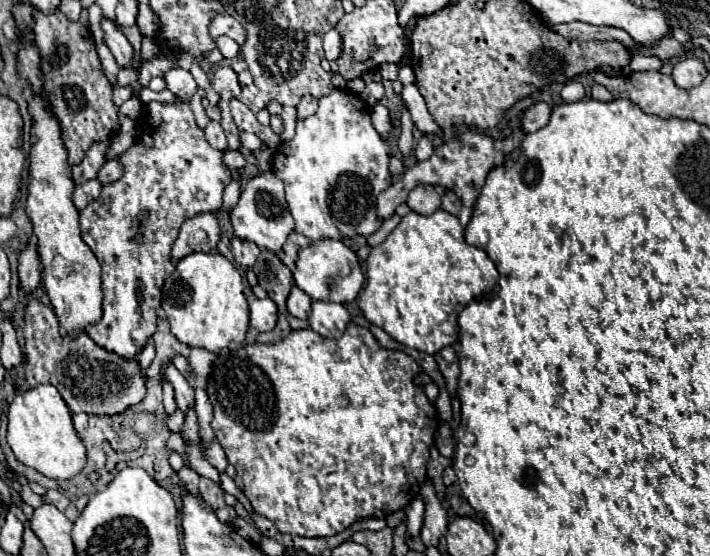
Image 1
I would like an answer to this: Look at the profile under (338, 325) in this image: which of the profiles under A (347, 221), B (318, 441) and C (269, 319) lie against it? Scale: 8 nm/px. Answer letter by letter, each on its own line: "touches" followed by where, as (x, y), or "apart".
A: apart
B: touches (329, 337)
C: apart

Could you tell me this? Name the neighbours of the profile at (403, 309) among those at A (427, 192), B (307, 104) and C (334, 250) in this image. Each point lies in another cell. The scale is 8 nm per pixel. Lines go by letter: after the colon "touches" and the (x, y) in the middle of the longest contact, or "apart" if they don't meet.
A: touches (424, 215)
B: apart
C: touches (363, 283)

